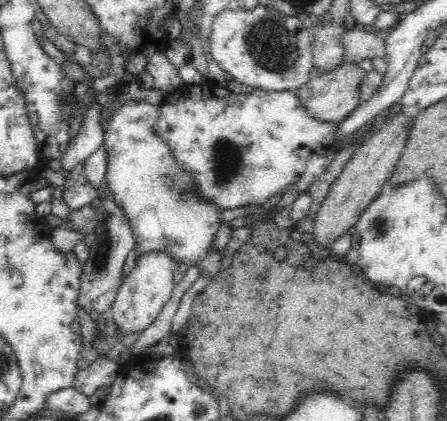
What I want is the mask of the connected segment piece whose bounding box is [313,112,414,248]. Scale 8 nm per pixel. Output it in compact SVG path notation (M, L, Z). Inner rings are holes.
M400 112L358 146L351 161L343 167L342 172L329 186L317 216L313 217L313 239L320 248L330 248L336 242L336 238L348 233L348 230L359 222L360 215L368 204L379 196L384 182L389 180L398 158L406 148L405 142L413 120L414 118L407 118Z

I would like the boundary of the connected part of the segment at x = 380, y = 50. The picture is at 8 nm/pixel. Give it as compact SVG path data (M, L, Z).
M357 27L350 30L344 30L342 34L342 45L344 45L344 63L359 63L362 60L368 60L377 56L386 58L386 43L384 35L370 30L370 28Z

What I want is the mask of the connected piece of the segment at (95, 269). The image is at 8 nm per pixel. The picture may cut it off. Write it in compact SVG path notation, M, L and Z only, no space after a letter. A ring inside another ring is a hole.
M107 191L101 195L101 200L101 205L96 208L98 224L95 228L95 237L90 246L89 258L81 266L79 295L75 303L76 307L84 308L87 313L94 310L98 314L107 314L123 281L122 266L135 242L130 229L130 220L123 214L121 206L116 204L113 194Z

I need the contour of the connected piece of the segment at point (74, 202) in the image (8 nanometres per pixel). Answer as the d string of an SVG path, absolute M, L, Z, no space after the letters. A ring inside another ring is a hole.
M79 163L72 168L63 185L62 196L70 211L91 204L92 200L100 195L83 173L83 164Z

